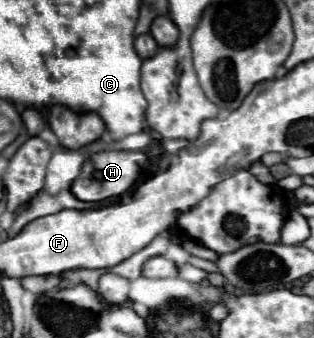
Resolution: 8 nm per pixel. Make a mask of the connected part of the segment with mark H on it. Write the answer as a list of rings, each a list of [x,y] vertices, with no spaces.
[[[133,150],[97,152],[85,160],[81,174],[75,178],[75,182],[71,186],[71,192],[75,194],[75,198],[79,198],[83,202],[101,202],[105,198],[119,196],[133,186],[133,182],[137,180],[137,176],[145,164],[147,164],[147,156],[143,152],[133,152]]]

